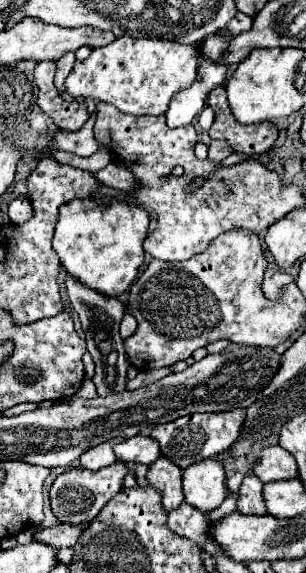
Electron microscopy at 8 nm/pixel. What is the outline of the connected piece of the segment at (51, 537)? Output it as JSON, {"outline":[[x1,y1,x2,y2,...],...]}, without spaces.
{"outline":[[59,523,55,527,33,533,33,541,45,543,45,545,55,547,55,549,73,547,73,543,77,543,77,539,81,535,81,529,85,529,85,527,67,527,65,523]]}

